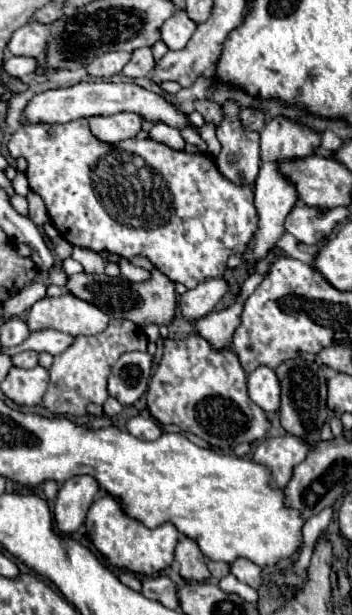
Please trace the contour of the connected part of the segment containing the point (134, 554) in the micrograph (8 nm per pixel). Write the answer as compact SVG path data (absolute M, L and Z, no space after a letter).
M101 494L89 508L85 526L87 526L87 534L91 536L97 550L109 560L109 564L113 564L121 570L151 576L151 574L161 572L163 568L167 568L173 562L173 550L179 540L177 528L169 522L165 522L157 528L147 528L139 520L129 518L125 514L121 498L117 498L117 496Z

